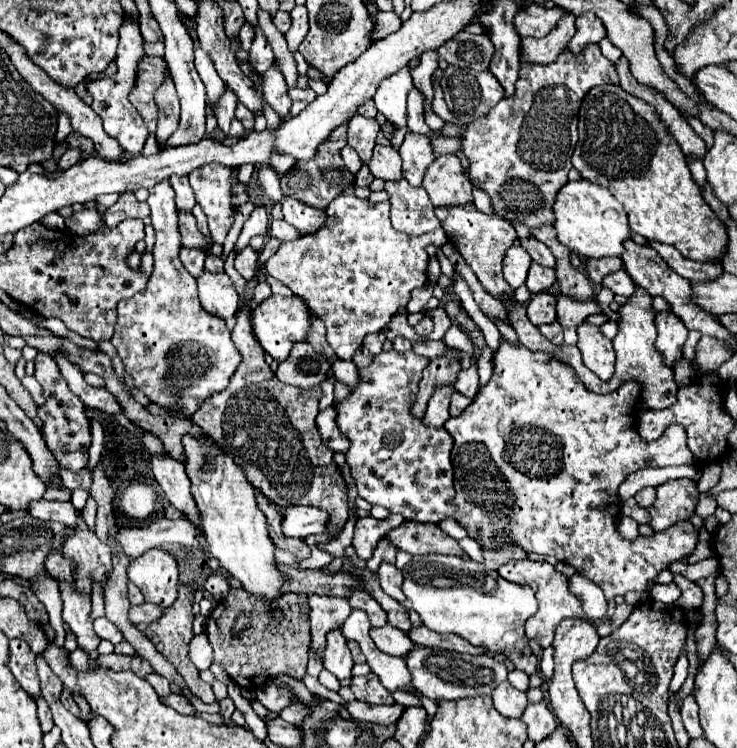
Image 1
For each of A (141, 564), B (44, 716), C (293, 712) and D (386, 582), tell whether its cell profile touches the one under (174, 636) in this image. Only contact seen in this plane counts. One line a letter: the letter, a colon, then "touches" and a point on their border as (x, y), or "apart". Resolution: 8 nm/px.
A: touches (175, 598)
B: apart
C: apart
D: apart

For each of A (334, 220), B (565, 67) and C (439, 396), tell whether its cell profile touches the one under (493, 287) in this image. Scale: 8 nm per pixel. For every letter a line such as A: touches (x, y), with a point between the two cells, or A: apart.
A: touches (445, 233)
B: touches (504, 217)
C: apart

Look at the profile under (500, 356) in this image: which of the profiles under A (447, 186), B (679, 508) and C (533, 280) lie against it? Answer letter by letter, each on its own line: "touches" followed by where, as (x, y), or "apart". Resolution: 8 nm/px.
A: apart
B: touches (671, 526)
C: apart

